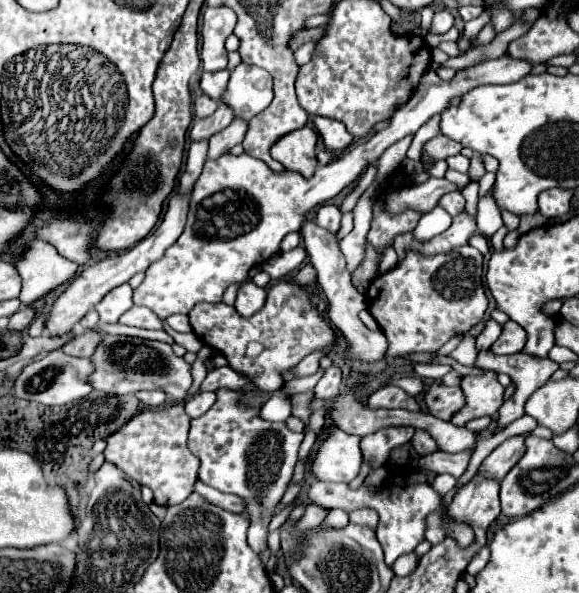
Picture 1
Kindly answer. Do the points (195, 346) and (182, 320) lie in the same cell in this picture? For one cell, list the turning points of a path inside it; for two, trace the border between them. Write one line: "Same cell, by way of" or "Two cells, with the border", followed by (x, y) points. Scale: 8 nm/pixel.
Two cells, with the border (166, 320), (167, 323), (177, 332), (190, 333), (192, 331)

